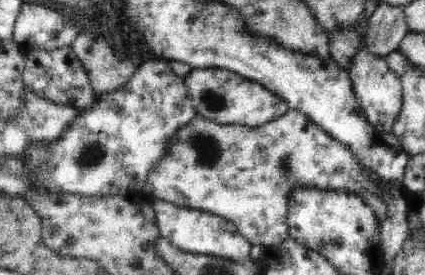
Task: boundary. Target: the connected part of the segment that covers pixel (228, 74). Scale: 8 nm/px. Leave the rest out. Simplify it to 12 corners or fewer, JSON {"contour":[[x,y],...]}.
{"contour":[[223,68],[182,77],[198,116],[262,127],[287,103]]}

